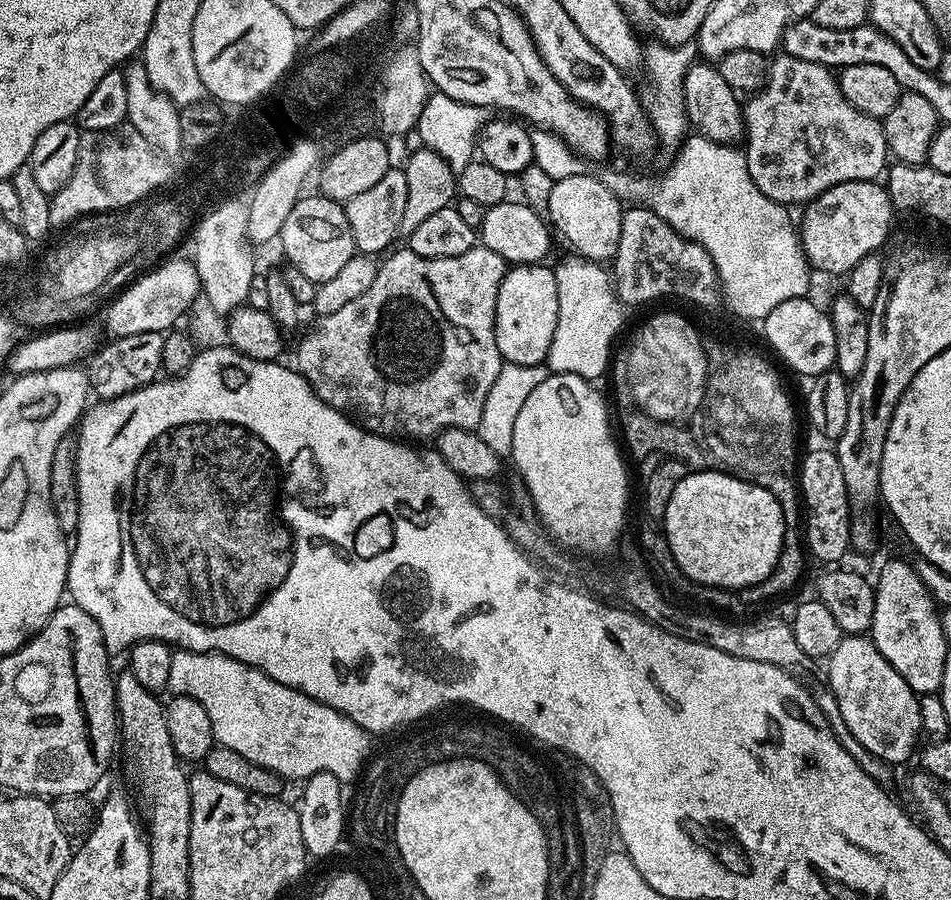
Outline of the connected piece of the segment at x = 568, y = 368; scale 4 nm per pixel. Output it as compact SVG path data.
M577 254L570 256L569 260L562 261L554 268L558 282L558 326L554 326L554 342L550 342L546 364L553 373L578 374L582 379L592 382L595 376L602 375L608 368L612 343L624 328L626 308L617 298L613 277L603 263L586 260Z

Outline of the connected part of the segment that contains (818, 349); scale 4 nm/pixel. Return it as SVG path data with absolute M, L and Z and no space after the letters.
M799 296L793 300L782 302L770 310L770 314L762 321L764 336L768 344L793 368L807 378L815 378L827 372L836 362L836 338L832 317L812 301L812 298Z

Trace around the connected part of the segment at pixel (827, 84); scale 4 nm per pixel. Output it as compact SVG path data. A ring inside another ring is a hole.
M777 56L776 61L772 60L767 65L763 87L749 99L752 100L749 104L743 105L744 131L748 138L746 155L754 186L774 202L785 206L804 206L842 182L876 180L890 160L883 123L875 116L862 114L862 110L846 102L833 69L818 62L802 62L793 56Z

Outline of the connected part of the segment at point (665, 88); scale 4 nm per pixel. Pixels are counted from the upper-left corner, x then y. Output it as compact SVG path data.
M687 40L685 44L662 44L652 42L642 52L642 64L652 71L652 85L648 93L643 93L644 113L648 115L650 127L655 139L664 144L679 145L685 139L690 125L684 104L683 84L688 68L697 63L698 49L696 40Z

